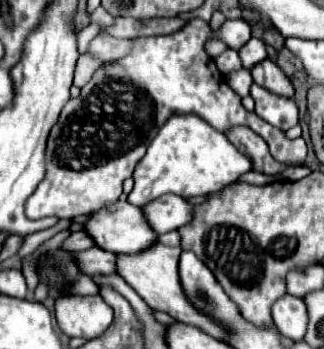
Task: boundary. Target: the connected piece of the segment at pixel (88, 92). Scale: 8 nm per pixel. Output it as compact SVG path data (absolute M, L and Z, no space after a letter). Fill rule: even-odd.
M191 19L173 35L137 37L133 39L133 49L127 57L103 63L81 89L77 113L75 99L69 99L59 121L53 125L45 149L47 173L35 193L27 199L25 215L29 219L49 215L71 219L115 203L123 193L121 183L133 175L135 165L147 151L149 139L153 139L157 129L175 113L195 113L219 131L227 131L233 125L247 125L267 141L269 151L277 161L305 163L307 143L303 137L289 141L279 129L255 113L245 111L241 97L223 81L219 69L213 67L213 61L205 51L209 39L221 39L229 49L241 49L241 45L251 39L251 27L243 19L229 19L213 31L209 23ZM185 69L191 69L193 75L187 75ZM125 85L143 91L125 91Z

